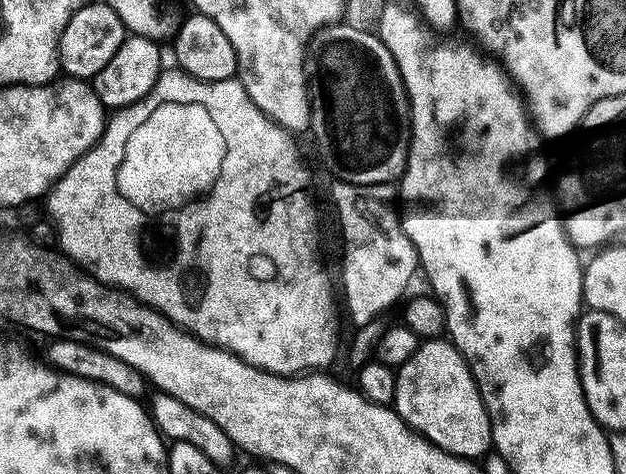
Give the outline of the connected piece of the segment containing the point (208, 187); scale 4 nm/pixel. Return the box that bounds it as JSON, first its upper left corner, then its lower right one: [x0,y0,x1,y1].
[47,69,338,377]

